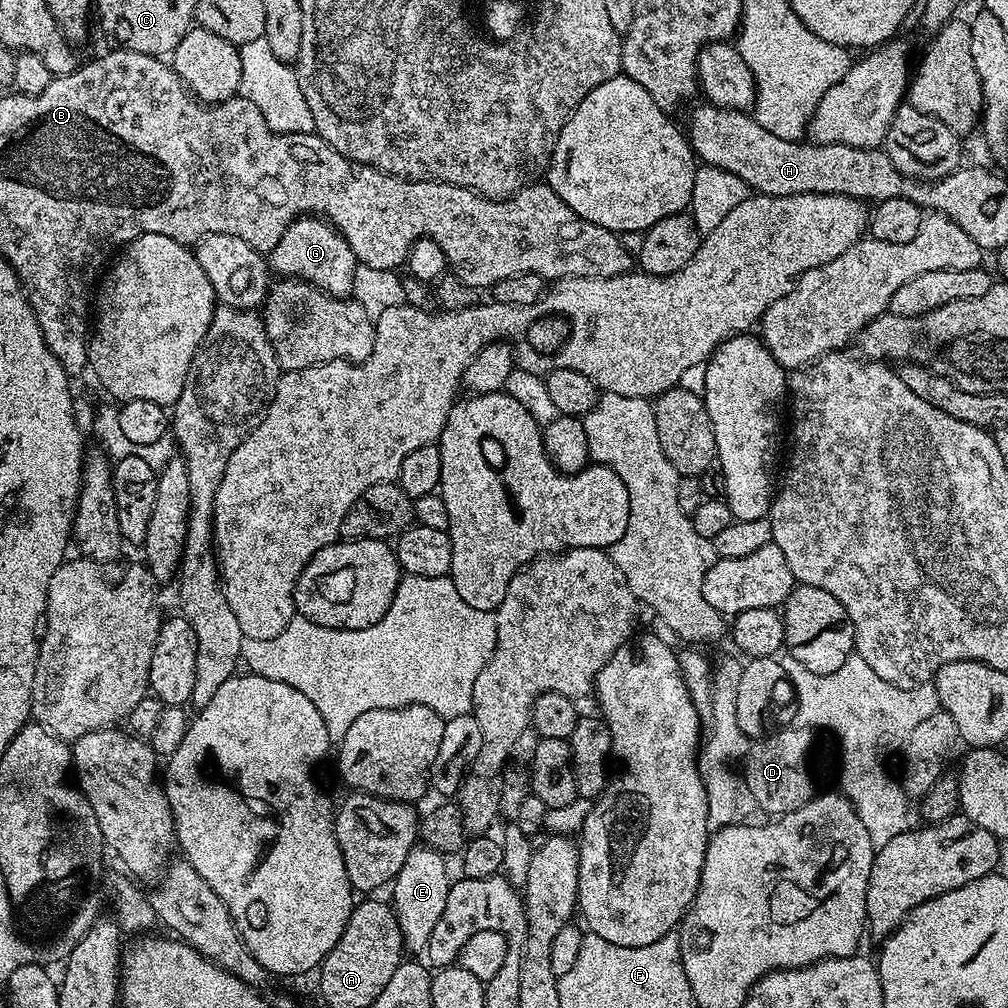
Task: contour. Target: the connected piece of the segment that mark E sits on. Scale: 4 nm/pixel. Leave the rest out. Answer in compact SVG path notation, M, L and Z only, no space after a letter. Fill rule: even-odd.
M417 846L406 858L402 870L390 885L392 897L390 903L396 914L396 921L402 930L405 949L409 953L423 953L430 942L430 934L434 934L434 926L438 926L438 918L442 918L442 910L446 910L446 898L450 887L448 868L444 865L445 857L427 846Z

